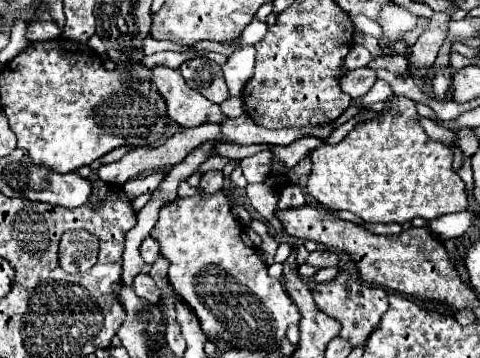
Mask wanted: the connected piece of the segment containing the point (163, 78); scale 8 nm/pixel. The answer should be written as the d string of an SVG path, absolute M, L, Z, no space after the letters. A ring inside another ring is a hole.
M165 66L153 68L153 84L159 88L167 102L169 118L179 126L191 128L207 122L223 122L221 108L213 102L207 102L207 98L197 94L197 90L191 90L179 70L171 70Z

